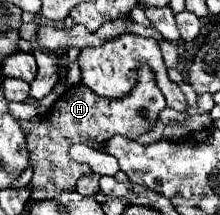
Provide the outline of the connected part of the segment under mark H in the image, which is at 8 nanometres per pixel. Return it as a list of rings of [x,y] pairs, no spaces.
[[[141,65],[137,69],[137,79],[125,97],[119,99],[107,99],[107,97],[97,97],[91,89],[87,89],[83,83],[67,87],[67,91],[57,99],[57,103],[51,107],[51,111],[39,121],[31,123],[21,121],[22,129],[27,133],[27,149],[29,149],[29,159],[33,165],[33,179],[29,187],[33,189],[33,199],[53,199],[61,195],[63,191],[73,191],[79,175],[75,175],[75,163],[69,155],[67,149],[73,143],[85,143],[93,149],[103,151],[103,143],[111,139],[113,135],[125,135],[131,139],[137,139],[149,125],[155,123],[155,117],[165,109],[165,97],[159,91],[155,83],[155,73],[151,71],[149,65]]]

